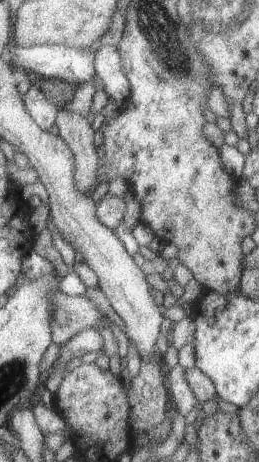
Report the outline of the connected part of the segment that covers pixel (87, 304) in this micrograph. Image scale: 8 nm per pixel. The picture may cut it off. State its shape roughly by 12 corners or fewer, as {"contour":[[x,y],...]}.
{"contour":[[50,295],[52,341],[105,327],[107,312],[86,296]]}

